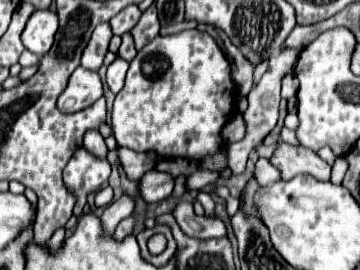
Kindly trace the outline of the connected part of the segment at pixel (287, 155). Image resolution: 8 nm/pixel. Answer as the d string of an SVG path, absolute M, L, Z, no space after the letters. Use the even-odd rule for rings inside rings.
M280 142L270 162L280 170L282 180L290 180L298 174L310 174L316 180L330 180L330 166L314 152L304 146L292 146Z

